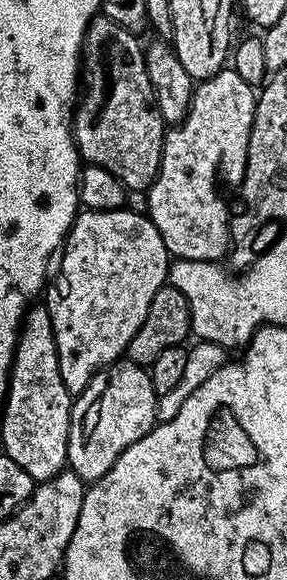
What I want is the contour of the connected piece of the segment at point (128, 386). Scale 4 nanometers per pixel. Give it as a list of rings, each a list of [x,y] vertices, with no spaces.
[[[118,361],[103,368],[87,389],[74,398],[67,445],[68,470],[86,481],[102,479],[121,454],[157,423],[158,398],[148,370],[137,363]]]

